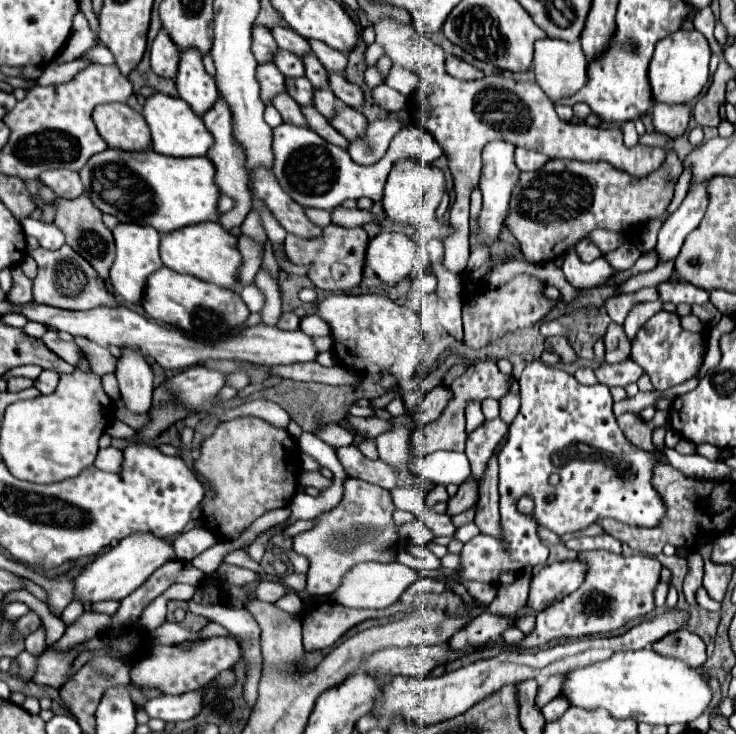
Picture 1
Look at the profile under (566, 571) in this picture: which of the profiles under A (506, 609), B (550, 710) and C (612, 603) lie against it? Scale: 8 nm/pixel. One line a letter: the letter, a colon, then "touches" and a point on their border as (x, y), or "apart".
A: touches (528, 589)
B: apart
C: touches (572, 591)

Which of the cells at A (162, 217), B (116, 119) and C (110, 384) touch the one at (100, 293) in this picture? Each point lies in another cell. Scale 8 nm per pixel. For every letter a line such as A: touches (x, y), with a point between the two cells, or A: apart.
A: apart
B: apart
C: apart

